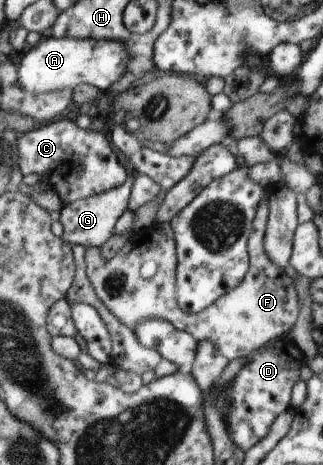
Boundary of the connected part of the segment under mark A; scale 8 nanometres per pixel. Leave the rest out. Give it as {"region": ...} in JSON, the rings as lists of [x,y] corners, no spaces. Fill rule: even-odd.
{"region":[[[51,37],[39,42],[35,48],[17,54],[17,57],[16,84],[31,95],[72,90],[81,84],[105,91],[128,71],[128,50],[116,41],[104,39]]]}

